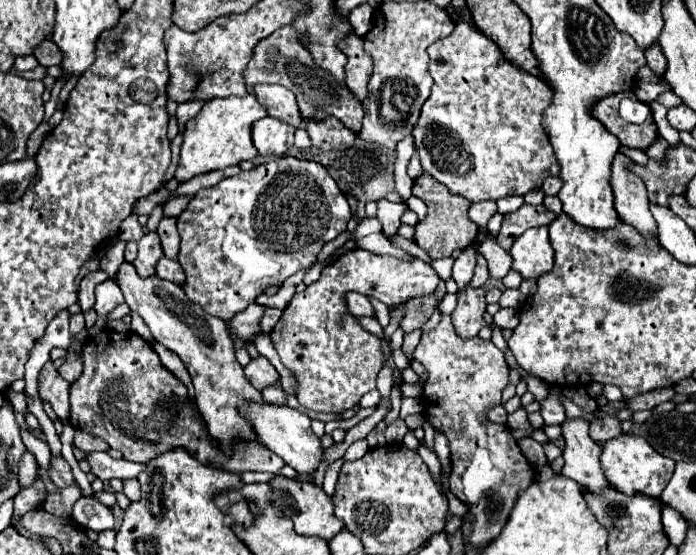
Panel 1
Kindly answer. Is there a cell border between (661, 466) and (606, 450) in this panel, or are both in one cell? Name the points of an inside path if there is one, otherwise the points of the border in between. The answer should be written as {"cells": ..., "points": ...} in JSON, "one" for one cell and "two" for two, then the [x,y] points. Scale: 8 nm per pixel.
{"cells":"one","points":[[643,465],[625,457]]}

